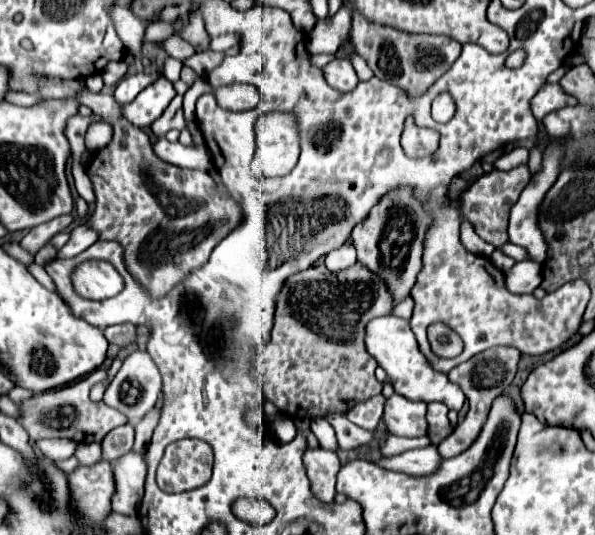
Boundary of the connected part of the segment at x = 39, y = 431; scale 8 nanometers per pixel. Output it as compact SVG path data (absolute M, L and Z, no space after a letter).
M97 368L91 374L87 374L85 378L63 386L59 390L51 390L45 394L37 394L29 400L23 402L23 416L21 416L21 424L25 426L25 430L29 432L31 440L43 440L43 438L71 438L75 442L101 442L105 438L105 434L109 434L113 428L127 424L127 416L121 414L115 408L109 408L103 400L93 402L89 398L91 388L97 382L105 382L107 380L107 370L105 368Z

